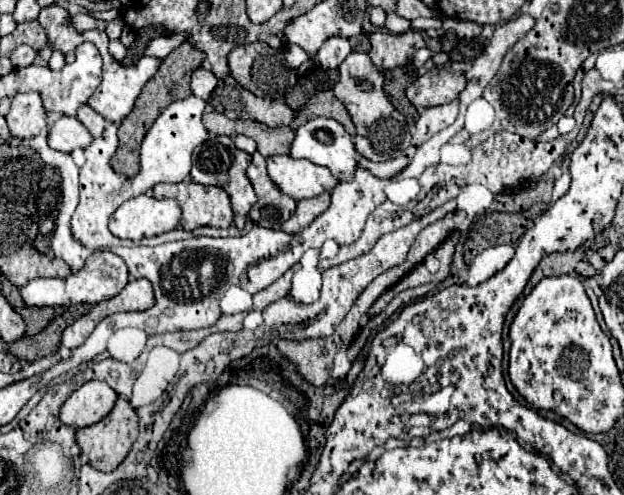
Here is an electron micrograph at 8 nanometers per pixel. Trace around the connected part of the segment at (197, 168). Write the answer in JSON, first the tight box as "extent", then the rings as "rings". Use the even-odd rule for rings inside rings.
{"extent":[191,135,257,229],"rings":[[[211,135],[205,143],[201,143],[195,151],[193,151],[193,169],[191,169],[191,177],[195,183],[205,183],[205,185],[217,185],[221,189],[225,189],[231,197],[231,205],[235,211],[235,225],[237,229],[243,229],[247,213],[251,209],[251,205],[257,201],[257,195],[245,175],[245,169],[251,163],[251,155],[247,155],[245,151],[237,149],[231,141],[231,137],[227,135]]]}

